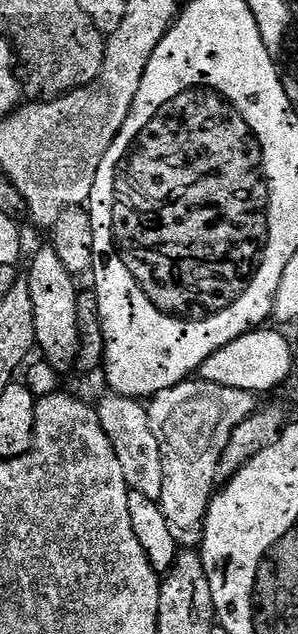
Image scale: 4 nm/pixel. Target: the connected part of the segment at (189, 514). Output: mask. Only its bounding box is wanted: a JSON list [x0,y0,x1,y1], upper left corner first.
[147,377,255,532]

